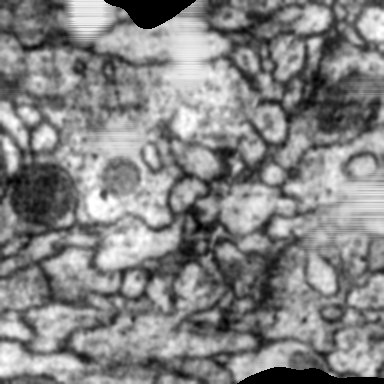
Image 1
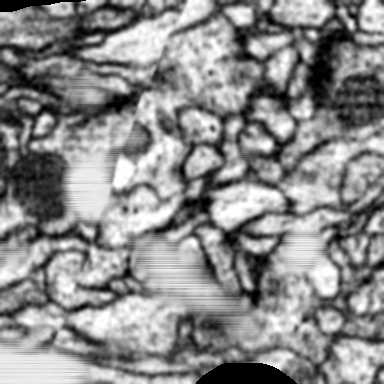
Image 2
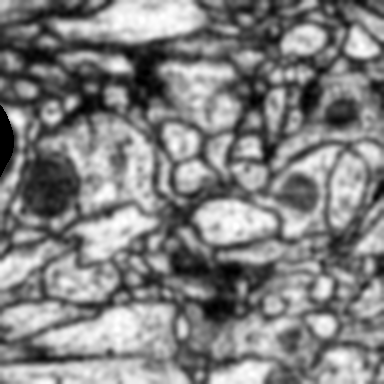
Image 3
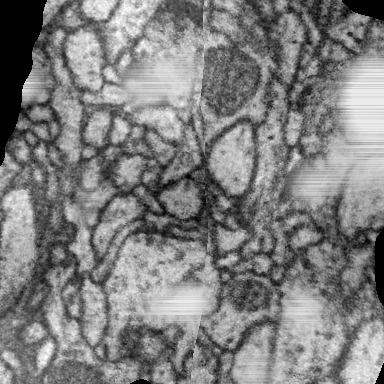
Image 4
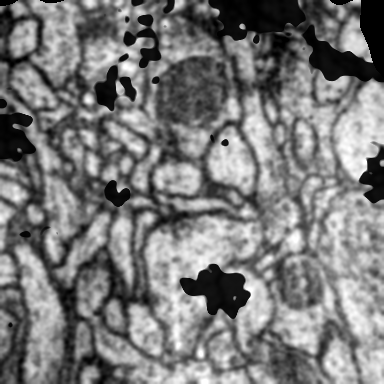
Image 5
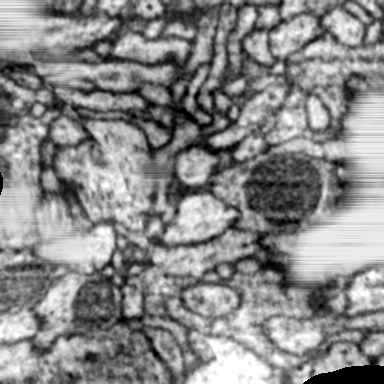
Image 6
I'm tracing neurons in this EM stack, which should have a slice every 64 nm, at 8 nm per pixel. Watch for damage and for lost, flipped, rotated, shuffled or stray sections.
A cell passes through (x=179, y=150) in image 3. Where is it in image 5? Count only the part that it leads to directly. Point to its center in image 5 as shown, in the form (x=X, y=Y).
(x=121, y=254)

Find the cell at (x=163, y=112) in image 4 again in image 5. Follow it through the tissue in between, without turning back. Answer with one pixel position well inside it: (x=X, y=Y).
(x=138, y=120)

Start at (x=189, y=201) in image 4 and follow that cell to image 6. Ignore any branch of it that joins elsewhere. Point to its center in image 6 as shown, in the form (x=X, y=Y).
(x=196, y=164)

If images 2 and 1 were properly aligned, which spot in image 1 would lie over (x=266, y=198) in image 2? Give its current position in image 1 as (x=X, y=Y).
(x=265, y=201)

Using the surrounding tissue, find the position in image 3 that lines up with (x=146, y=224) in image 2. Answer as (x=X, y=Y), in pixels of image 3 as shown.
(x=135, y=233)

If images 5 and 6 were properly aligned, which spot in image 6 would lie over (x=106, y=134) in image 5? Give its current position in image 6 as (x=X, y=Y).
(x=243, y=107)

